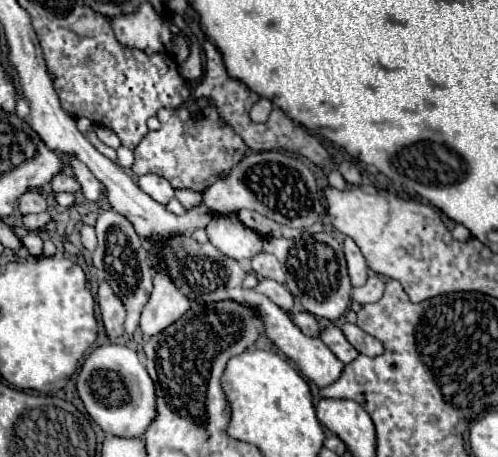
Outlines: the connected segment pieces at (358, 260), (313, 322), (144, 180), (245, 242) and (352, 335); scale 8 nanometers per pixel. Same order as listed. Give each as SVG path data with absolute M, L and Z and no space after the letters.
M345 237L343 241L343 251L345 251L345 259L347 259L347 269L349 269L349 277L351 277L351 285L353 287L361 287L365 285L365 279L369 277L369 267L365 263L365 257L361 255L359 247L355 245L353 239Z
M299 311L299 313L293 313L291 315L293 323L305 333L305 335L313 335L317 337L319 335L319 325L317 325L317 319L313 315L309 315L307 311Z
M143 175L139 179L139 187L161 205L167 205L175 197L175 189L171 187L171 183L159 175Z
M235 213L215 215L205 227L209 241L231 259L251 259L257 251L263 251L263 239L253 229L245 227Z
M343 323L343 327L341 327L341 329L343 329L345 337L349 339L349 343L351 343L359 353L369 355L369 357L377 357L377 355L381 355L381 353L385 351L379 339L371 337L371 335L369 335L369 333L365 333L363 329L359 329L357 325Z

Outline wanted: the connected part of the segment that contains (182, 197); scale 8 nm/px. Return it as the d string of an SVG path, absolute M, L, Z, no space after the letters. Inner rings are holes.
M179 189L177 191L177 199L189 209L189 207L193 207L193 203L199 203L201 195L195 193L195 191L189 191L189 189Z

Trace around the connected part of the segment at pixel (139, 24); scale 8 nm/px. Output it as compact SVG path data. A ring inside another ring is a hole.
M151 3L139 5L133 13L123 13L111 19L117 39L127 47L137 47L145 53L169 51L173 33L169 21L161 17Z

